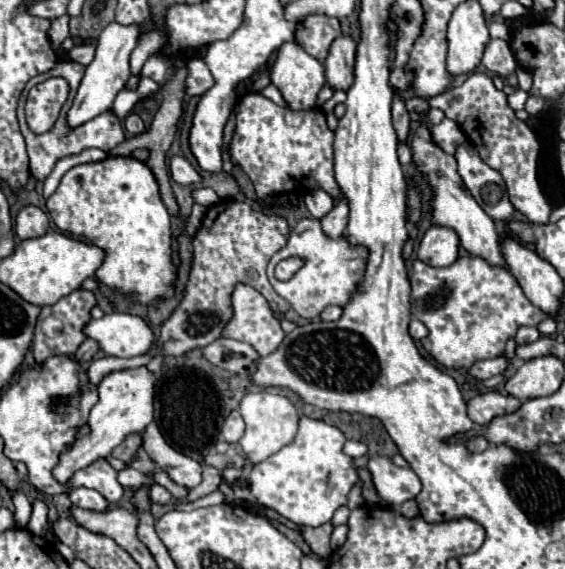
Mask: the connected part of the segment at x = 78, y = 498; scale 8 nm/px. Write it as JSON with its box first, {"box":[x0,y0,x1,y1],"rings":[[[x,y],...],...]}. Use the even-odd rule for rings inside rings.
{"box":[70,487,110,511],"rings":[[[80,487],[80,489],[74,489],[70,495],[70,501],[76,505],[76,507],[82,507],[86,511],[106,511],[110,507],[110,503],[106,501],[106,497],[102,497],[98,491],[94,489],[86,489],[86,487]]]}

